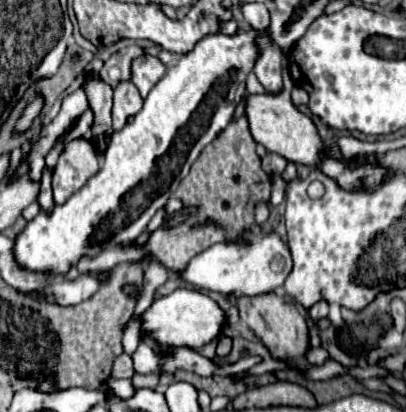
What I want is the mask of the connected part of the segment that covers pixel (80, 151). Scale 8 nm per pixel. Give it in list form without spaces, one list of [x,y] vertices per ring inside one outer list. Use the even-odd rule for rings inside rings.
[[[84,137],[67,144],[58,164],[52,172],[52,191],[55,204],[65,204],[75,192],[79,192],[91,176],[99,170],[97,152]]]

